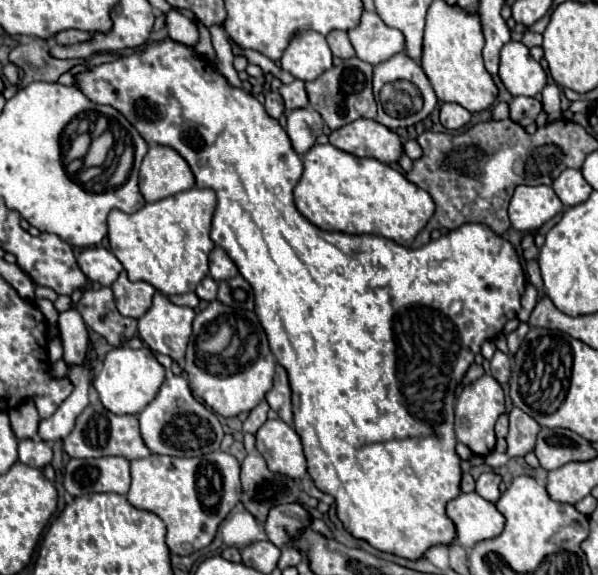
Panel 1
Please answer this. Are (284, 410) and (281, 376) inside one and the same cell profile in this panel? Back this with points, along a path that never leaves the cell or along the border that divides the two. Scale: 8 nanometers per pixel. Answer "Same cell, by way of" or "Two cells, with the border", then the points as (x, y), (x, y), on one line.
Same cell, by way of (286, 400)

